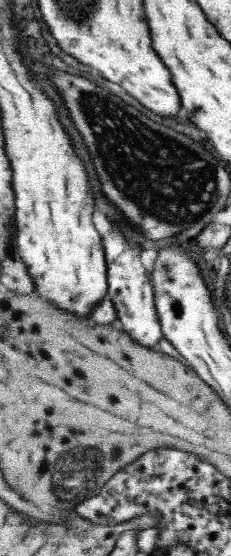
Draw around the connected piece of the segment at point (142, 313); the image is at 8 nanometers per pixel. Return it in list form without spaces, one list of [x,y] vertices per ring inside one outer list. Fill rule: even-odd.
[[[112,223],[109,233],[104,236],[106,257],[108,263],[108,298],[115,303],[118,321],[127,333],[131,333],[141,345],[160,350],[159,341],[164,338],[164,332],[159,320],[159,311],[155,302],[154,285],[151,286],[151,273],[141,262],[143,248],[137,244],[132,248],[133,240],[125,234],[123,223]]]

